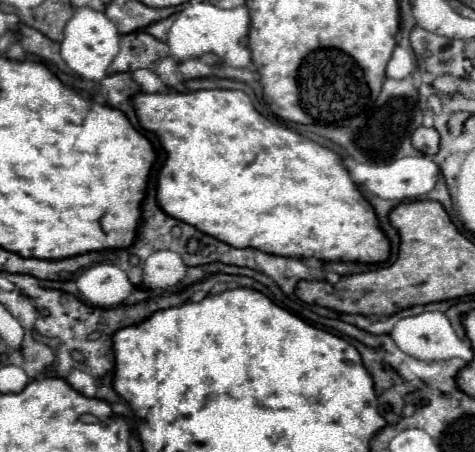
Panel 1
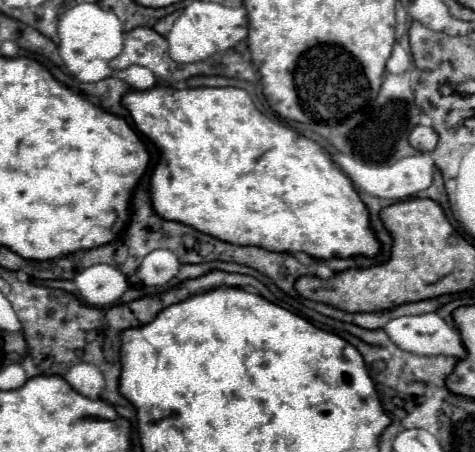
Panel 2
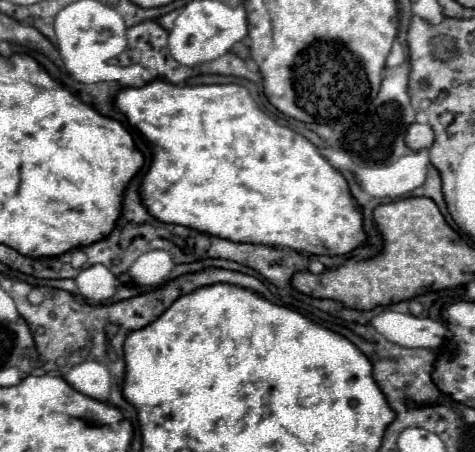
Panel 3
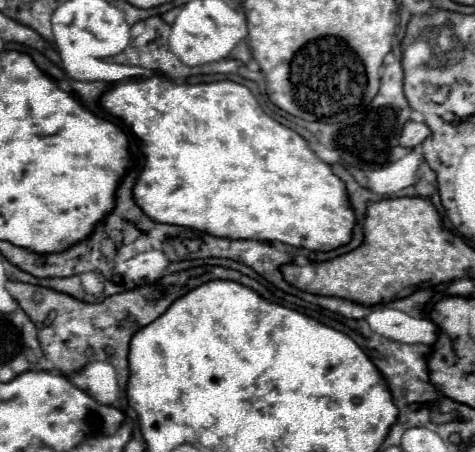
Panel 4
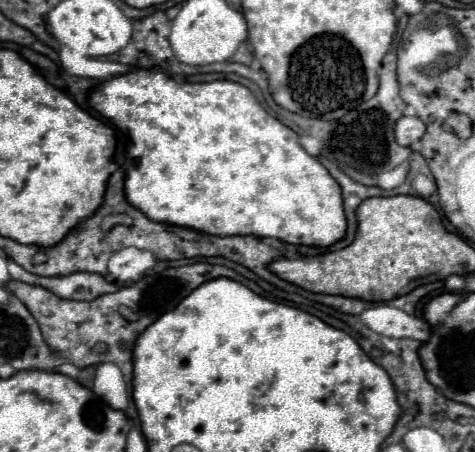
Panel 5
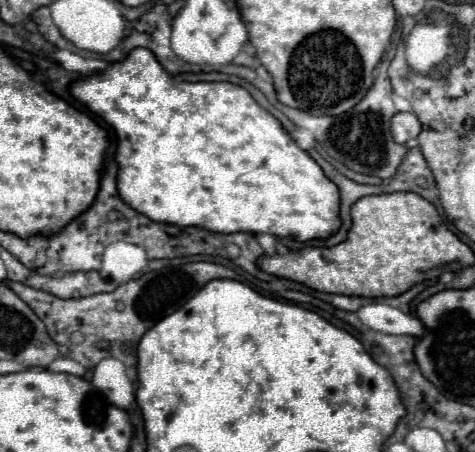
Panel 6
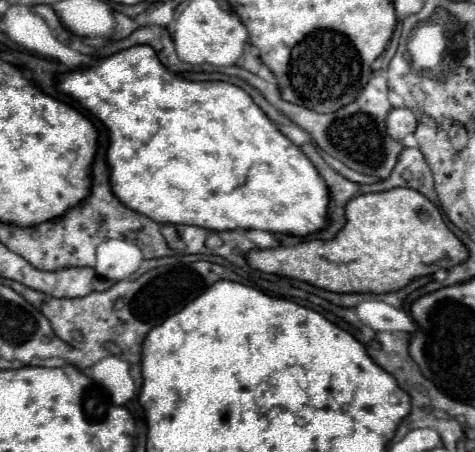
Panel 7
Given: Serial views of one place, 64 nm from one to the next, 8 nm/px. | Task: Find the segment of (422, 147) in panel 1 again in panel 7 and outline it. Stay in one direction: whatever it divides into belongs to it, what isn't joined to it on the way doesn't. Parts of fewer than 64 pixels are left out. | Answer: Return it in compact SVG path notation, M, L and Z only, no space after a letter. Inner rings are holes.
M392 108L386 116L386 132L394 140L402 140L406 134L412 134L416 126L418 126L418 120L408 108Z

